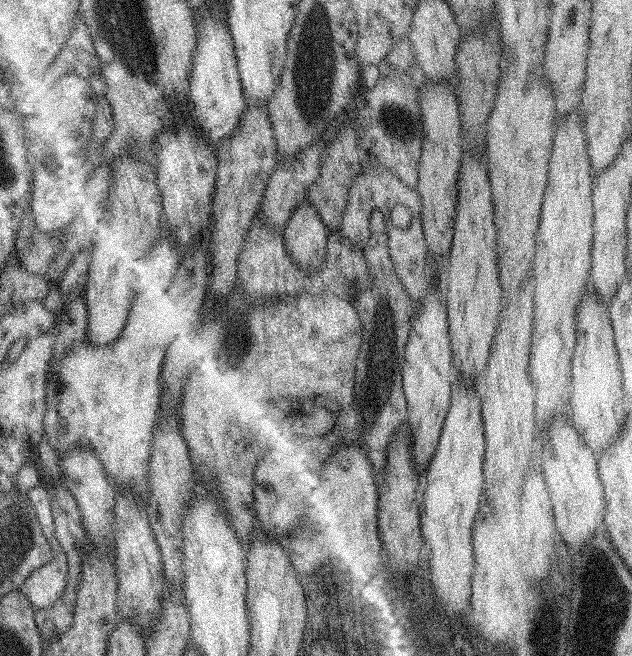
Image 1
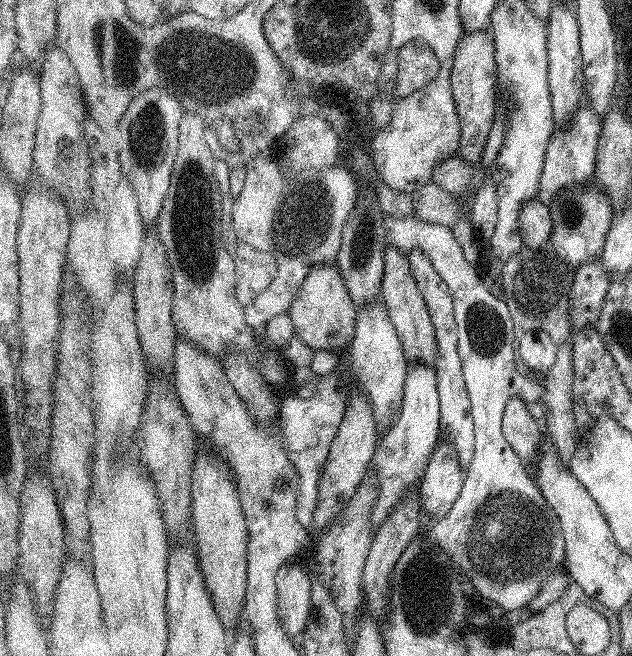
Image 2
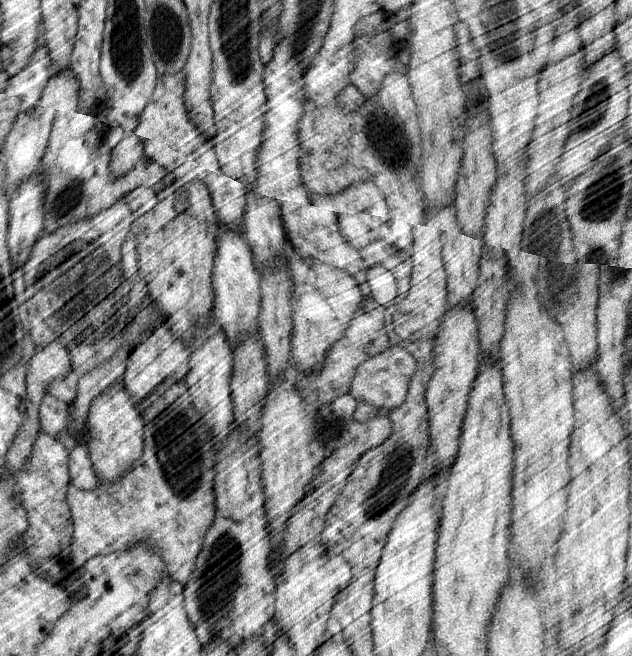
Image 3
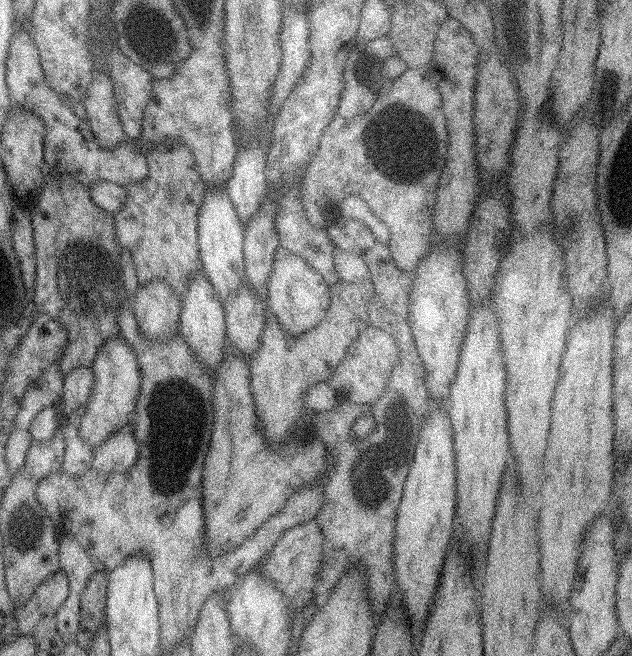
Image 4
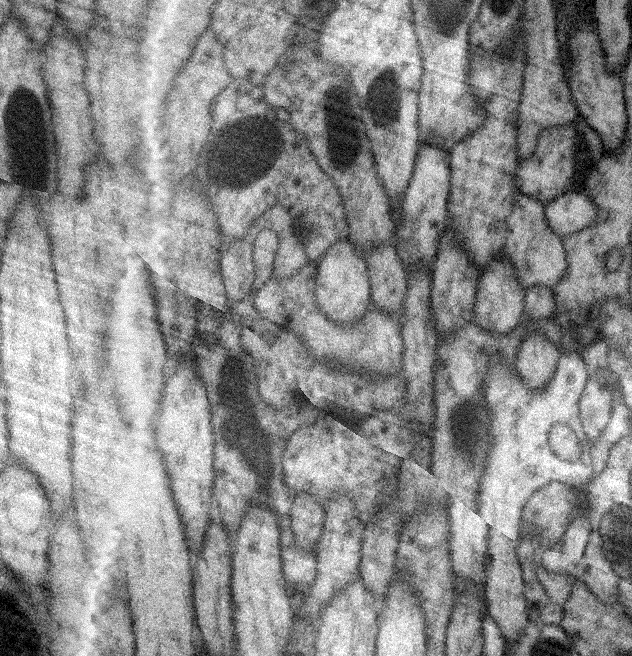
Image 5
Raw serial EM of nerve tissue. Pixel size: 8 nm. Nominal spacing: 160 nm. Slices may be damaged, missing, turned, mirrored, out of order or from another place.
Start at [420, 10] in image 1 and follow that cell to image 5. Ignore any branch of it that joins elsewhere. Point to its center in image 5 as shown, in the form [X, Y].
[188, 122]

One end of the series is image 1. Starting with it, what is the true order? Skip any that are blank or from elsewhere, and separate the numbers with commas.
1, 5, 4, 3, 2

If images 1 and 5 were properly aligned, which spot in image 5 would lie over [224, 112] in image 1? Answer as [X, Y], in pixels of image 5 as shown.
[429, 147]

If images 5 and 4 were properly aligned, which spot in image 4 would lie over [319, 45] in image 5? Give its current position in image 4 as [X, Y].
[328, 35]

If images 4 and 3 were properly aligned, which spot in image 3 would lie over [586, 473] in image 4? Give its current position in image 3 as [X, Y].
[609, 453]

